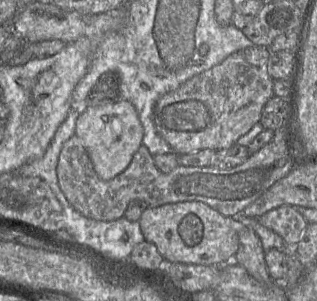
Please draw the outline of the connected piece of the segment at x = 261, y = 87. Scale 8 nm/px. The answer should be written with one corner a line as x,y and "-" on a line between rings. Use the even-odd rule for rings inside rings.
251,46
229,55
220,64
205,70
177,89
163,95
156,102
153,121
158,134
165,139
176,154
188,154
201,149
229,148
260,122
263,107
274,96
273,79
268,73
270,52
267,47

